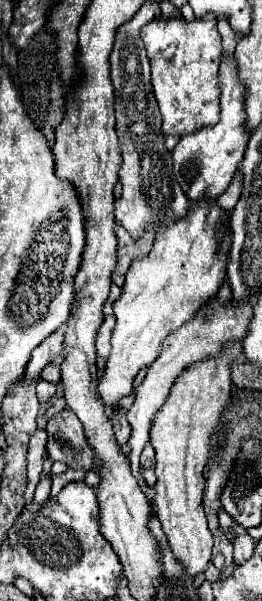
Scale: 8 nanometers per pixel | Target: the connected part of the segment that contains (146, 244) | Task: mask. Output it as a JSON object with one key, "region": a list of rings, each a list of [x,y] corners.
{"region":[[[115,225],[113,231],[117,235],[117,265],[115,265],[115,271],[111,277],[113,277],[113,283],[117,283],[121,287],[125,283],[125,273],[127,273],[131,261],[137,257],[145,257],[151,251],[155,229],[153,229],[153,225],[147,225],[145,233],[139,239],[133,239],[121,225]]]}

